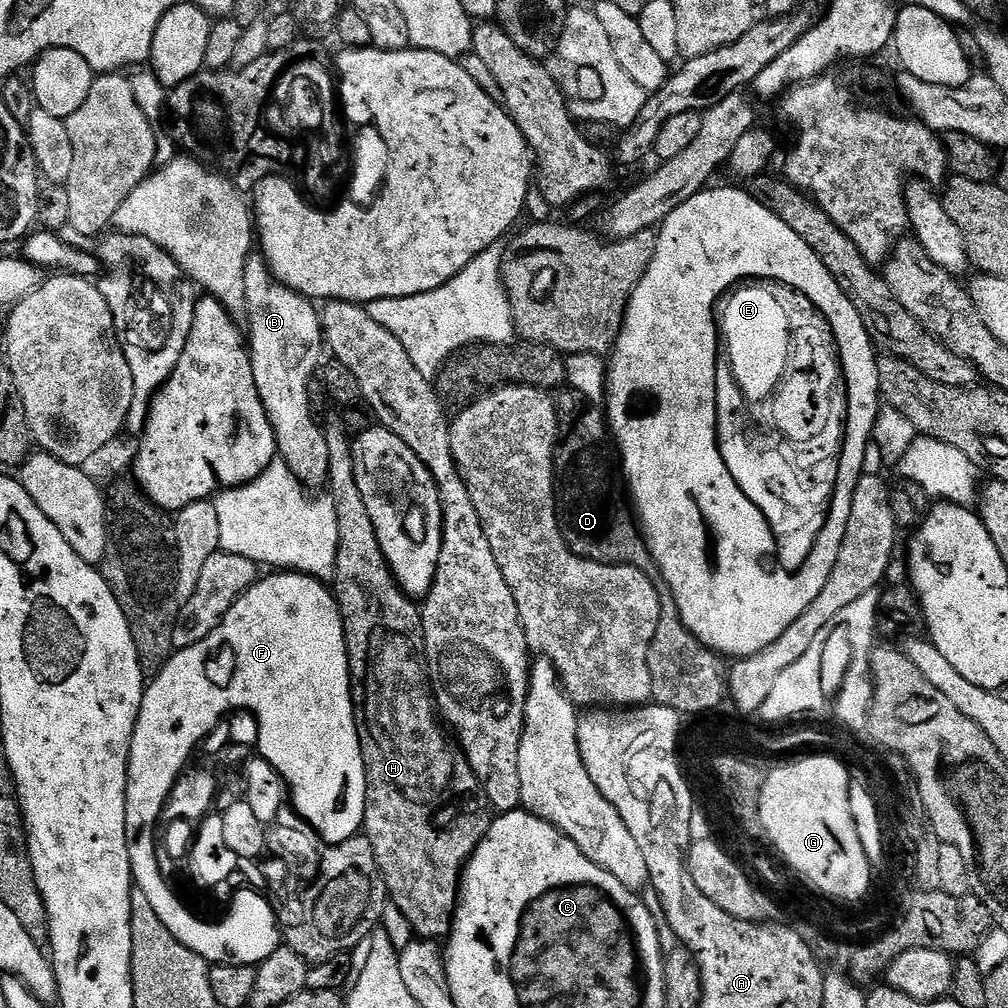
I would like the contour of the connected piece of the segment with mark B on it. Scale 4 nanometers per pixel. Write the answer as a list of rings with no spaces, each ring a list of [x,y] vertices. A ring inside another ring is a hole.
[[[252,254],[246,262],[246,344],[250,349],[254,382],[258,386],[258,398],[262,398],[262,406],[270,418],[270,426],[274,430],[276,451],[279,459],[293,471],[303,487],[308,490],[320,490],[328,483],[330,470],[330,453],[326,450],[326,438],[323,427],[310,410],[312,396],[308,387],[321,367],[320,355],[326,352],[324,343],[324,327],[320,324],[320,312],[313,301],[308,300],[290,290],[282,282],[274,278],[263,255]]]

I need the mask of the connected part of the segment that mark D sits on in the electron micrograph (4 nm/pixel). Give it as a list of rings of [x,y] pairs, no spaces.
[[[569,387],[557,391],[554,399],[558,421],[554,458],[556,515],[560,518],[564,541],[583,560],[593,560],[599,564],[625,564],[649,574],[655,573],[657,566],[652,551],[648,549],[637,521],[630,512],[628,517],[624,509],[626,496],[618,475],[618,449],[605,413]]]

